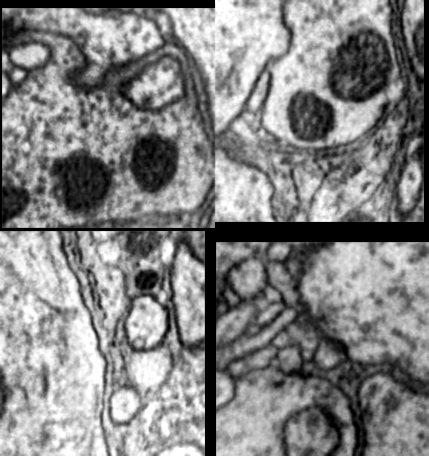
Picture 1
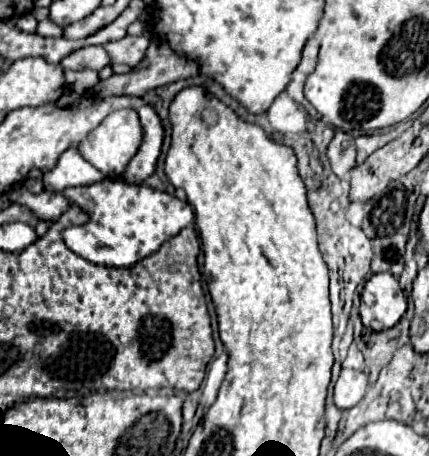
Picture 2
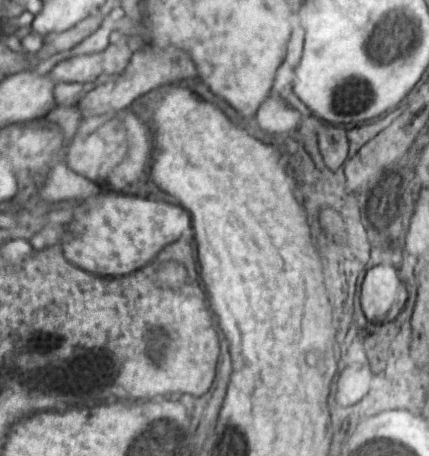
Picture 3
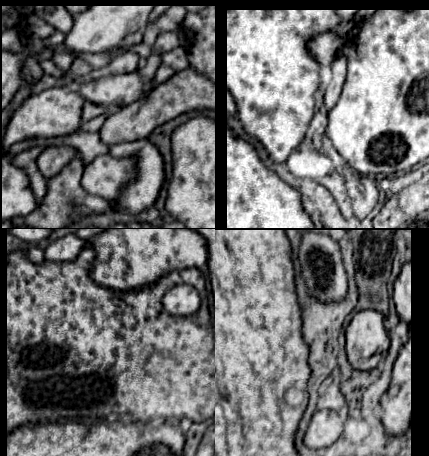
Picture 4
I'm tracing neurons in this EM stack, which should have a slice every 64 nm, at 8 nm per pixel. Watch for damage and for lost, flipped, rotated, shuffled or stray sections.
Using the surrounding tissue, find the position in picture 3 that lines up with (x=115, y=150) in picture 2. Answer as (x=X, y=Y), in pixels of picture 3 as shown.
(x=107, y=160)

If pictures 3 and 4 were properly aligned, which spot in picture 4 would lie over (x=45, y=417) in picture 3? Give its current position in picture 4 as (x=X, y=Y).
(x=45, y=430)

